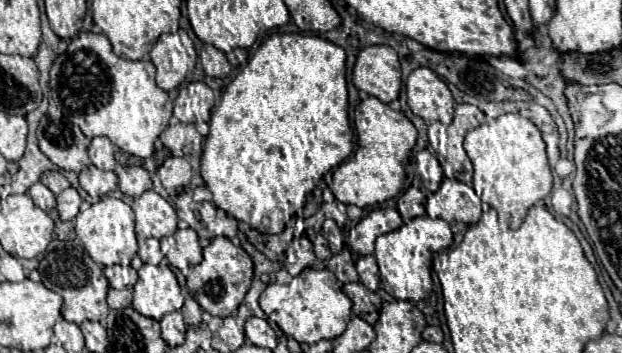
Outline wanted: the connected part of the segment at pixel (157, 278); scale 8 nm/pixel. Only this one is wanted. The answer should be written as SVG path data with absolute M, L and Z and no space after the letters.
M144 264L138 270L138 282L134 284L134 310L160 320L168 312L180 310L184 304L184 296L180 292L178 280L174 272L162 264L162 266L152 266Z

